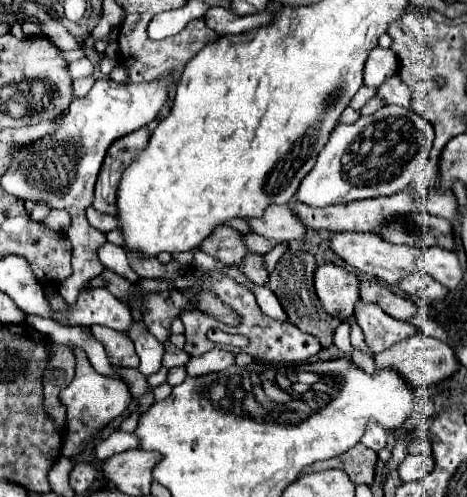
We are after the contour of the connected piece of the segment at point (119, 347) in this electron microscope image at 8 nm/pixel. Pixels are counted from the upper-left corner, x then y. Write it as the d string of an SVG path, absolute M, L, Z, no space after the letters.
M91 325L89 329L91 329L93 337L99 343L103 343L109 363L113 367L131 367L131 369L139 367L139 357L135 353L133 341L125 333L117 333L117 331L111 331L109 327L101 327L101 325Z

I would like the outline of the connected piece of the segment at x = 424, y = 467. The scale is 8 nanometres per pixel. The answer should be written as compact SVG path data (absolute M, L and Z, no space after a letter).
M407 455L399 465L399 477L403 481L417 481L431 473L435 467L433 455Z

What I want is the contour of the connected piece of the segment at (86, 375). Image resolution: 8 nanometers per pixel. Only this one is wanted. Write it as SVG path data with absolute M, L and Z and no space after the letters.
M73 347L73 355L77 359L77 373L75 379L71 381L69 387L65 387L59 393L59 401L65 405L67 409L67 427L65 427L65 437L63 437L63 449L61 455L63 457L75 457L79 453L85 451L85 447L89 445L89 441L93 441L93 437L105 427L109 425L113 419L117 419L131 403L131 393L129 387L119 381L119 379L109 379L99 375L85 353L79 353L79 347Z

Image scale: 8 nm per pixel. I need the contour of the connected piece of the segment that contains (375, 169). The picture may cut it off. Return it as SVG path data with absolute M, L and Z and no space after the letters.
M385 105L377 113L359 117L349 125L339 123L295 197L311 207L329 207L405 191L423 171L433 139L433 125L425 117L397 105Z

